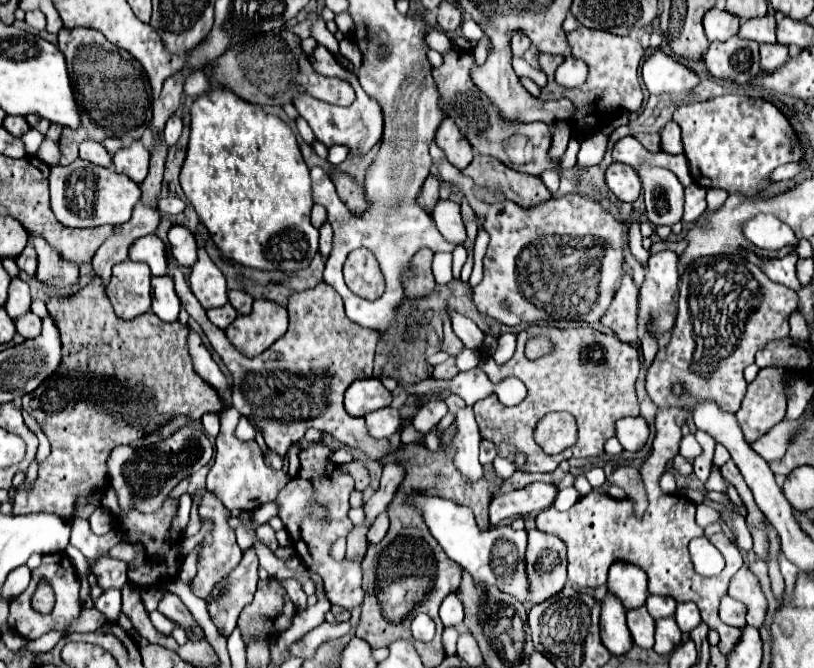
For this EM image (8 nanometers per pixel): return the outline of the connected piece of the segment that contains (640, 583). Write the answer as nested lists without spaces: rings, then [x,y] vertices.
[[[617,561],[609,569],[609,579],[607,579],[607,589],[621,599],[623,607],[635,609],[641,607],[647,599],[647,575],[641,571],[641,567]]]

